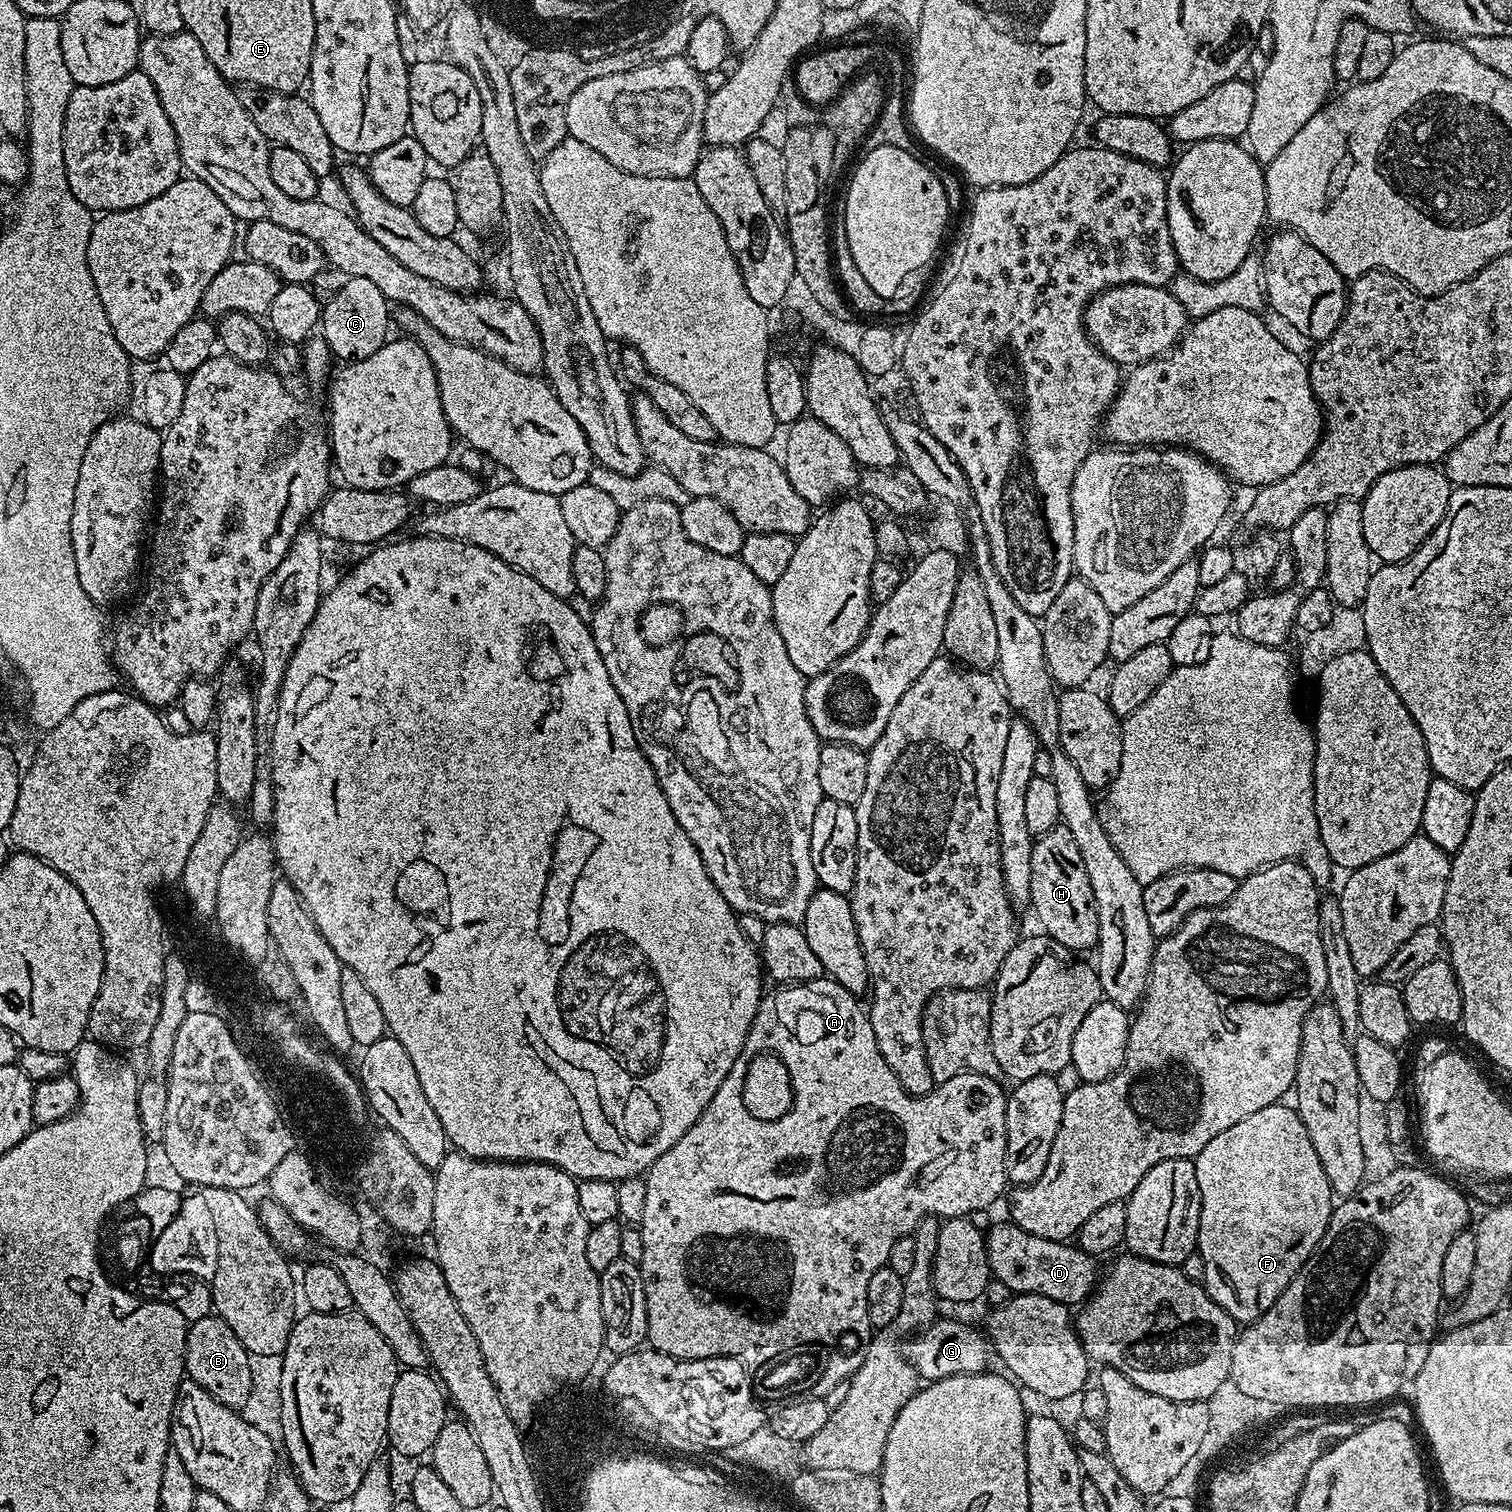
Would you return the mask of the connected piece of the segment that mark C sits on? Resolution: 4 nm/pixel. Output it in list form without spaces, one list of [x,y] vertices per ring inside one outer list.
[[[349,276],[343,283],[344,285],[329,298],[328,305],[324,308],[324,313],[321,316],[319,313],[319,335],[324,339],[328,351],[332,353],[337,361],[351,362],[353,360],[361,360],[362,358],[370,358],[370,354],[374,354],[374,350],[378,350],[389,339],[390,301],[382,294],[382,290],[378,290],[378,286],[374,286],[374,282],[370,282],[370,278],[354,278]]]

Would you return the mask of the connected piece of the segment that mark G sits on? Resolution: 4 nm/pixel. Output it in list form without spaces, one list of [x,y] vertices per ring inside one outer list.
[[[937,1318],[923,1330],[909,1335],[903,1341],[902,1347],[910,1366],[914,1366],[924,1382],[950,1378],[954,1374],[987,1372],[991,1365],[988,1363],[994,1360],[994,1351],[987,1335],[981,1329],[979,1332],[960,1320]]]

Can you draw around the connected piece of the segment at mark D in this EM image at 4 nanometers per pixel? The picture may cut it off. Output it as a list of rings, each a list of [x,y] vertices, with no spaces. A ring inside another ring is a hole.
[[[1011,1222],[987,1229],[986,1239],[992,1276],[998,1282],[1006,1282],[1014,1294],[1042,1294],[1046,1298],[1054,1298],[1054,1302],[1059,1304],[1080,1306],[1093,1295],[1097,1287],[1097,1261],[1078,1246],[1069,1246],[1062,1240],[1038,1238]]]

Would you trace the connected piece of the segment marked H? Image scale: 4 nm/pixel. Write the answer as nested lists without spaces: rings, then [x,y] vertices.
[[[1057,826],[1046,834],[1035,837],[1030,854],[1030,905],[1036,911],[1043,935],[1054,938],[1073,954],[1095,949],[1098,942],[1098,910],[1094,890],[1090,890],[1090,877],[1082,863],[1082,854],[1074,843],[1074,834]]]

